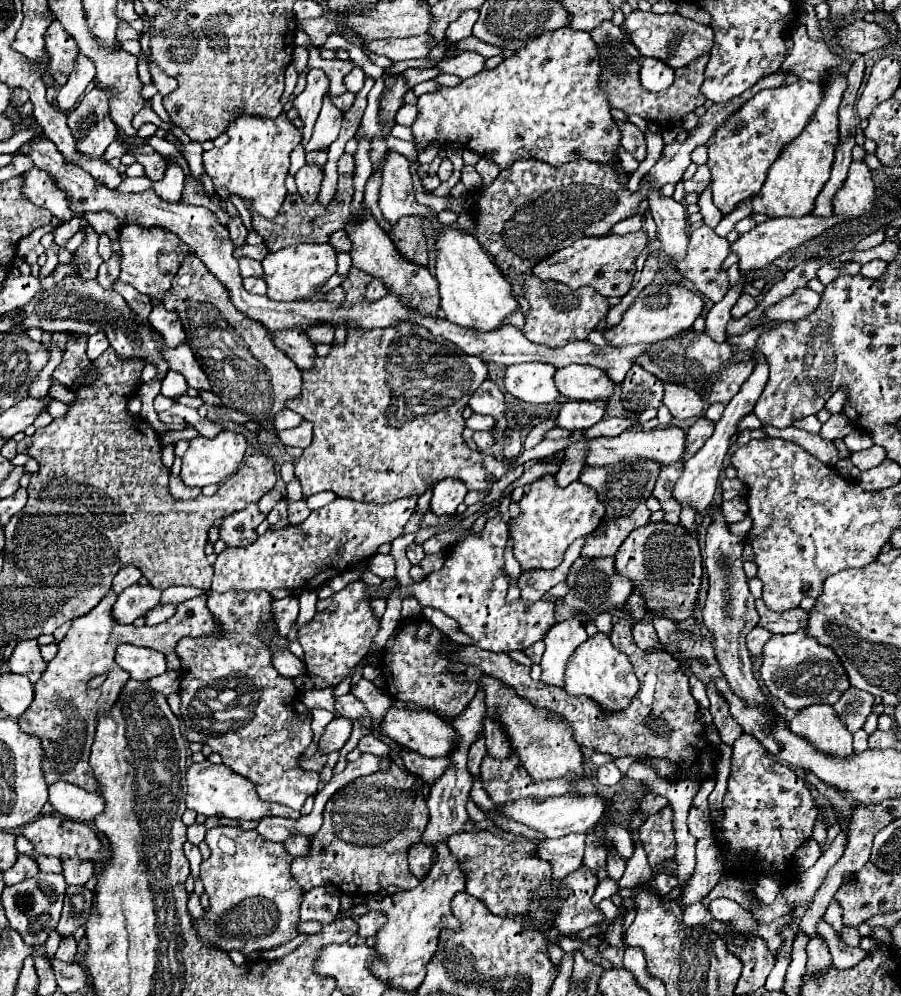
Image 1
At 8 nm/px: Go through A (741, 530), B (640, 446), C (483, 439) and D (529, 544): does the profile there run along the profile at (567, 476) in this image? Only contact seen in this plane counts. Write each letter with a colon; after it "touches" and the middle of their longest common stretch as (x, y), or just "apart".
A: apart
B: touches (587, 453)
C: apart
D: touches (561, 485)

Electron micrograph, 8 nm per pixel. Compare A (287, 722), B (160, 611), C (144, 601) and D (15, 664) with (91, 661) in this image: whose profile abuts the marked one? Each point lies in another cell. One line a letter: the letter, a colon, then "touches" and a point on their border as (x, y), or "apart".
A: touches (202, 634)
B: touches (163, 621)
C: touches (114, 616)
D: touches (42, 673)

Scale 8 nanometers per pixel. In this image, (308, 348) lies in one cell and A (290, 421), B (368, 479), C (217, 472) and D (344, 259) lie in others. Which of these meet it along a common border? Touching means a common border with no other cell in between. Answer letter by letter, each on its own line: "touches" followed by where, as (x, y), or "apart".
A: apart
B: touches (312, 366)
C: apart
D: apart

